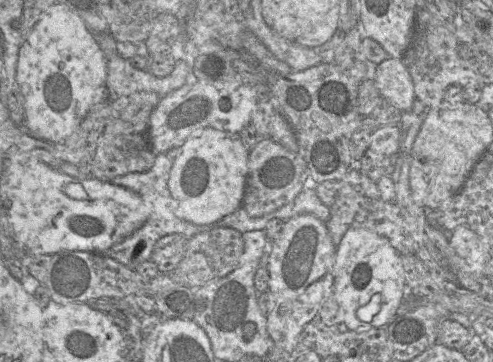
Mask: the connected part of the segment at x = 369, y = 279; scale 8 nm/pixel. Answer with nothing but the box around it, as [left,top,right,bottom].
[333,228,408,331]

